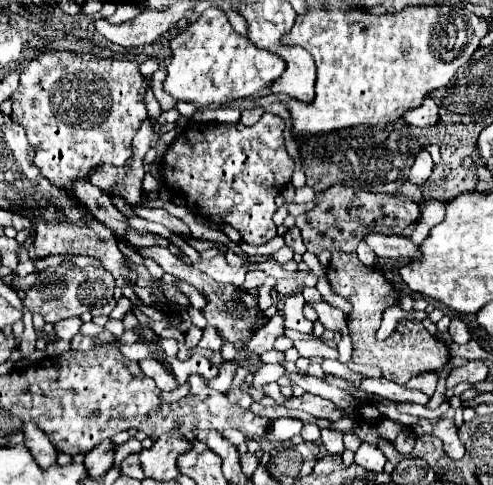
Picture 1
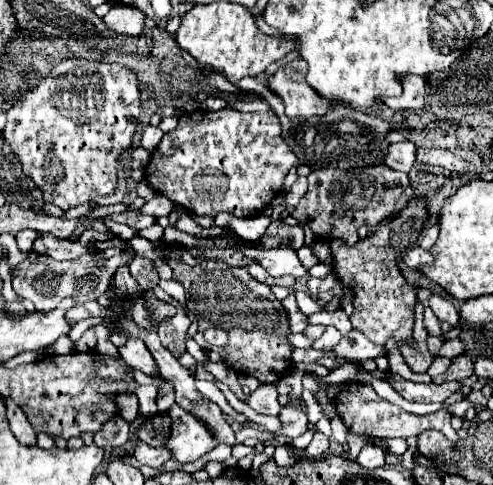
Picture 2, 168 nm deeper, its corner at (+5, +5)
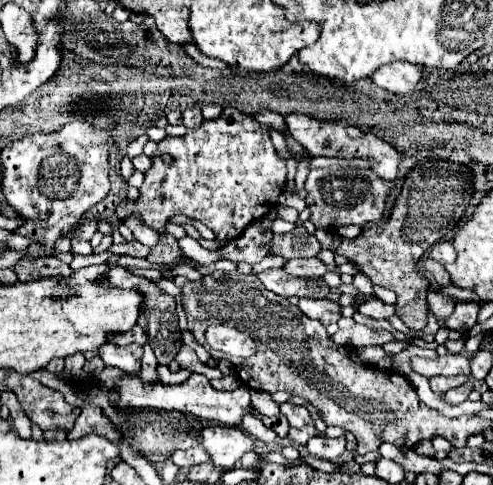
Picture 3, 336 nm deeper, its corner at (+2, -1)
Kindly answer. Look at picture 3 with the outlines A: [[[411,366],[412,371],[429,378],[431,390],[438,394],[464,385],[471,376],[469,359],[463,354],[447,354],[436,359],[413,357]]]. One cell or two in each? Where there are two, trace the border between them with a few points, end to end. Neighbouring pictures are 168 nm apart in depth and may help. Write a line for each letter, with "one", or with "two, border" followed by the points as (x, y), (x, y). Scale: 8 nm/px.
A: two, border (469, 377), (465, 374), (458, 374), (434, 375), (429, 378)

